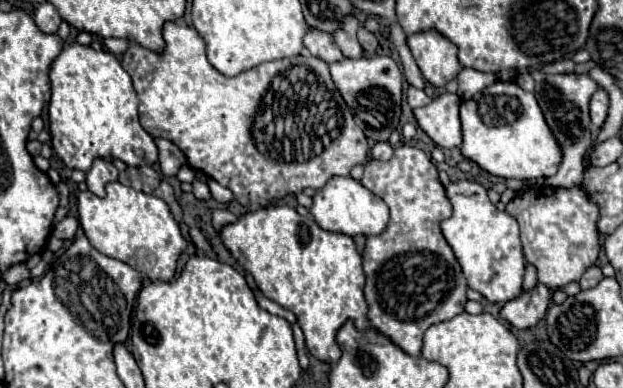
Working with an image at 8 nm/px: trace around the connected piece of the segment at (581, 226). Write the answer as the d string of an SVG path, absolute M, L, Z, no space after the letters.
M532 184L506 204L506 214L518 220L526 264L536 268L538 282L546 288L558 290L568 282L580 280L586 268L598 260L598 204L582 186L548 188L544 184Z

